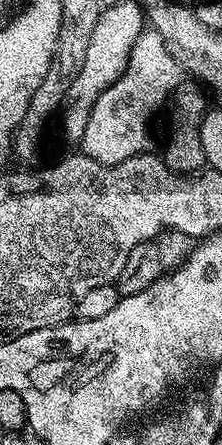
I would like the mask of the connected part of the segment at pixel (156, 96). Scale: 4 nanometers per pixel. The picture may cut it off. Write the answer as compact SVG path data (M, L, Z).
M151 28L143 31L139 45L129 55L128 69L99 96L87 120L87 128L80 131L80 153L108 166L146 153L151 122L182 80L182 68L167 50L163 38Z

